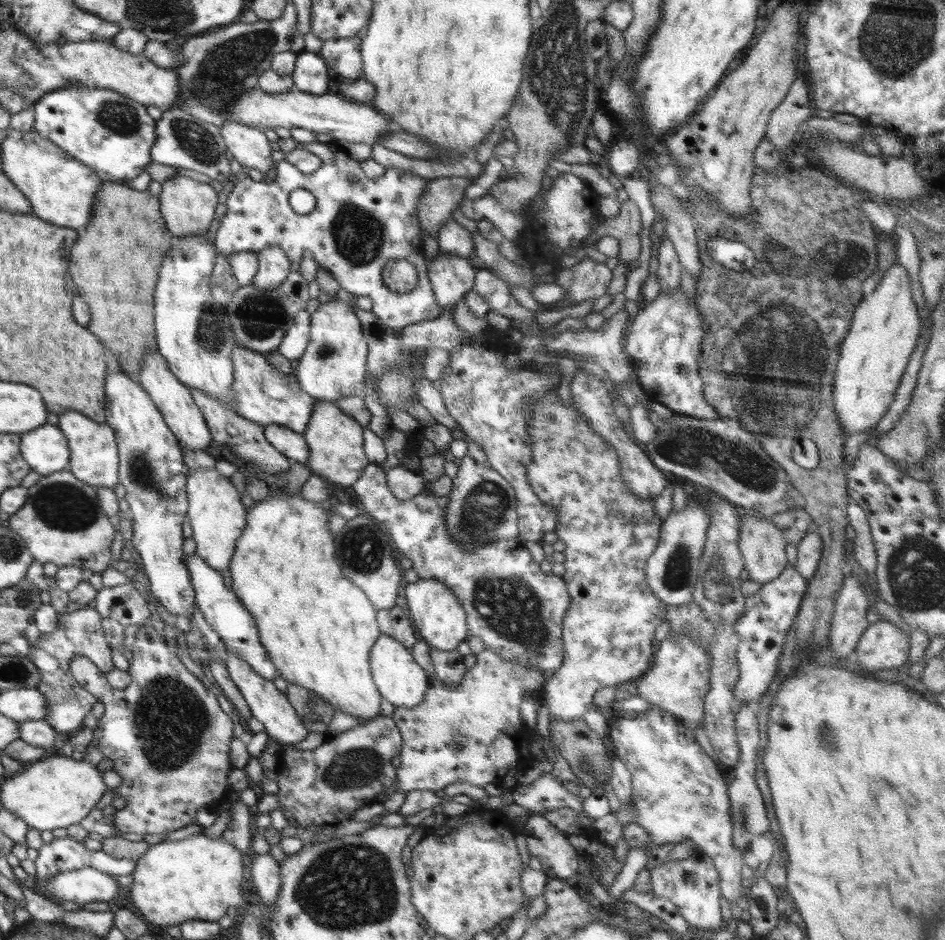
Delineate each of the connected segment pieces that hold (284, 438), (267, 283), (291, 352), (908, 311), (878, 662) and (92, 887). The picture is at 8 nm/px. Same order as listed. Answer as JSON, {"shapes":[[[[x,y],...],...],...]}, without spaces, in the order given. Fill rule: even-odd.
{"shapes":[[[[280,425],[265,426],[265,439],[291,461],[306,463],[309,455],[307,440],[303,433],[294,432]]],[[[271,245],[257,253],[259,265],[251,284],[258,289],[275,289],[290,274],[291,260],[277,245]]],[[[301,310],[295,314],[294,320],[294,324],[288,328],[277,348],[278,353],[290,360],[299,359],[308,346],[311,314]]],[[[896,259],[874,292],[855,308],[833,374],[833,410],[848,435],[879,424],[894,400],[901,376],[917,345],[921,321],[909,286],[908,272]]],[[[878,620],[859,638],[853,652],[858,666],[865,672],[902,667],[909,657],[910,636],[890,621]]],[[[88,866],[80,870],[59,872],[45,881],[38,881],[34,877],[29,883],[56,904],[73,903],[83,906],[85,903],[115,901],[118,896],[115,877]]]]}

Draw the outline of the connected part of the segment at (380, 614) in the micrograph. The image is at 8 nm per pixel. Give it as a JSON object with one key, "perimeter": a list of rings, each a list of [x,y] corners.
{"perimeter":[[[396,604],[392,608],[377,611],[376,621],[380,633],[398,640],[408,651],[412,650],[419,638],[408,611]]]}

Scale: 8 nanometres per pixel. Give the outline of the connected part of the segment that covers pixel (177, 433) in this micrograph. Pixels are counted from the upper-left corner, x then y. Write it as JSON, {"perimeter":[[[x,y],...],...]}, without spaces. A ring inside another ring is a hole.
{"perimeter":[[[157,350],[145,354],[143,366],[135,378],[150,396],[150,400],[158,407],[168,429],[177,438],[181,448],[193,448],[201,450],[207,448],[213,438],[211,437],[202,411],[194,402],[188,384],[180,382],[176,376],[168,370],[167,360]]]}

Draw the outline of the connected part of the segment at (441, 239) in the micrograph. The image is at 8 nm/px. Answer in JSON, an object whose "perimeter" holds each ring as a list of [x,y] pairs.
{"perimeter":[[[453,217],[439,228],[439,235],[436,238],[439,252],[455,254],[469,259],[469,256],[475,254],[471,235],[472,233],[458,223],[456,217]]]}

